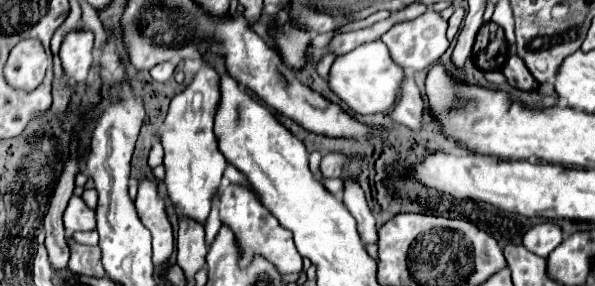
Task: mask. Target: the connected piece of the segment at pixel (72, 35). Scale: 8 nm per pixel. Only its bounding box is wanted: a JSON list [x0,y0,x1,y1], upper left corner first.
[60,30,94,82]

